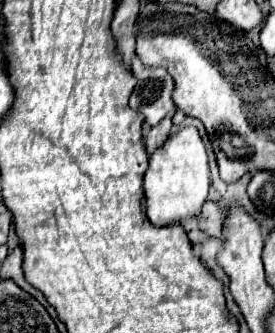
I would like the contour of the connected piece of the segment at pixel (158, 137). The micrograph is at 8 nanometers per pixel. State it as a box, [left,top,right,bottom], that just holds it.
[145,113,173,153]

